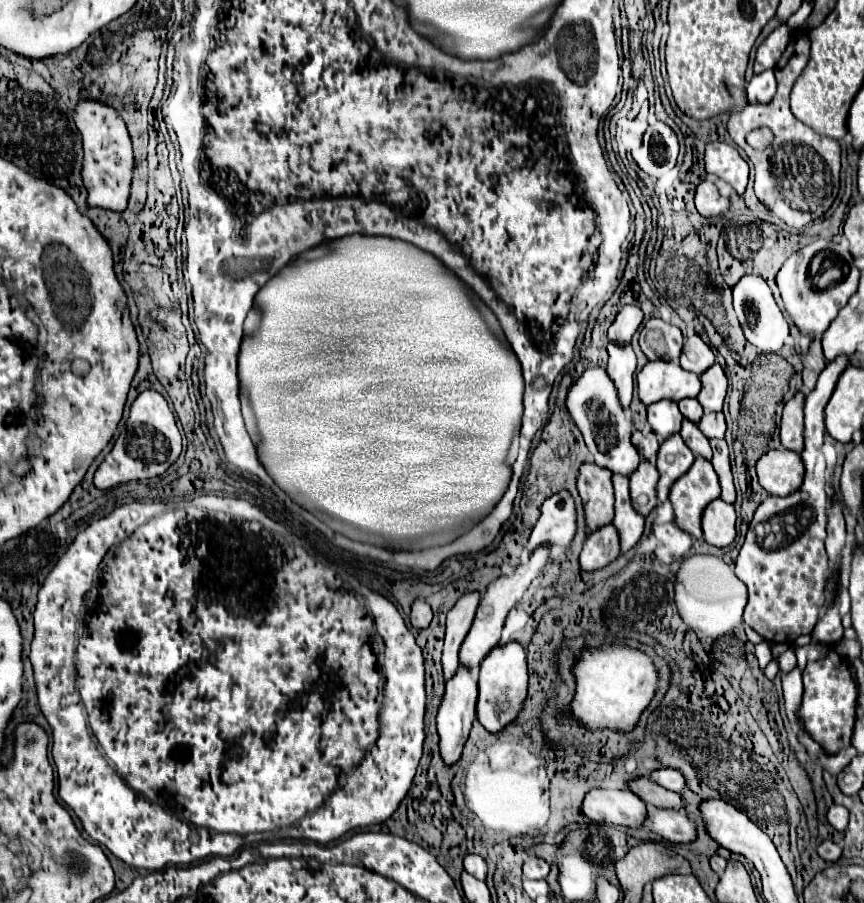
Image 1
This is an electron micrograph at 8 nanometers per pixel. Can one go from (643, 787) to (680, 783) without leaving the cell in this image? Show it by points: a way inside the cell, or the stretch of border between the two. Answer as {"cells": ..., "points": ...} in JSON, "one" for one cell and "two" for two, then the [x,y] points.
{"cells":"two","points":[[649,777],[652,780],[654,780],[656,784],[662,786],[662,788],[665,788],[666,790],[671,790],[672,792],[681,793]]}

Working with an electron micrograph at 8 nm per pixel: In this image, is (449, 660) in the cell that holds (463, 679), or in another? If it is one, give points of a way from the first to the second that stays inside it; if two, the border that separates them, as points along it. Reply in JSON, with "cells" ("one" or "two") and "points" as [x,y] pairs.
{"cells":"two","points":[[446,681],[452,679],[452,676],[456,673],[456,670],[459,668],[459,665]]}

